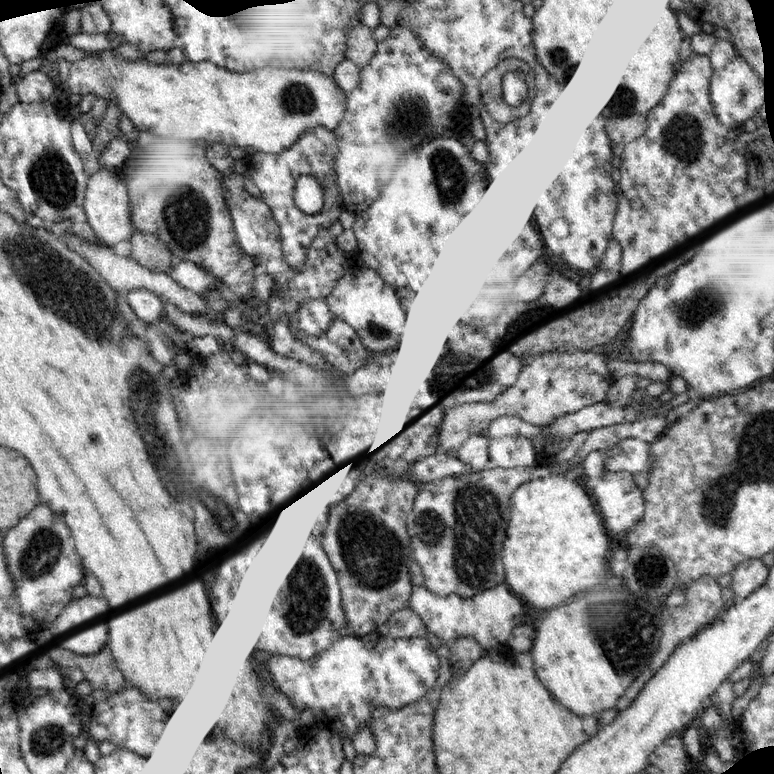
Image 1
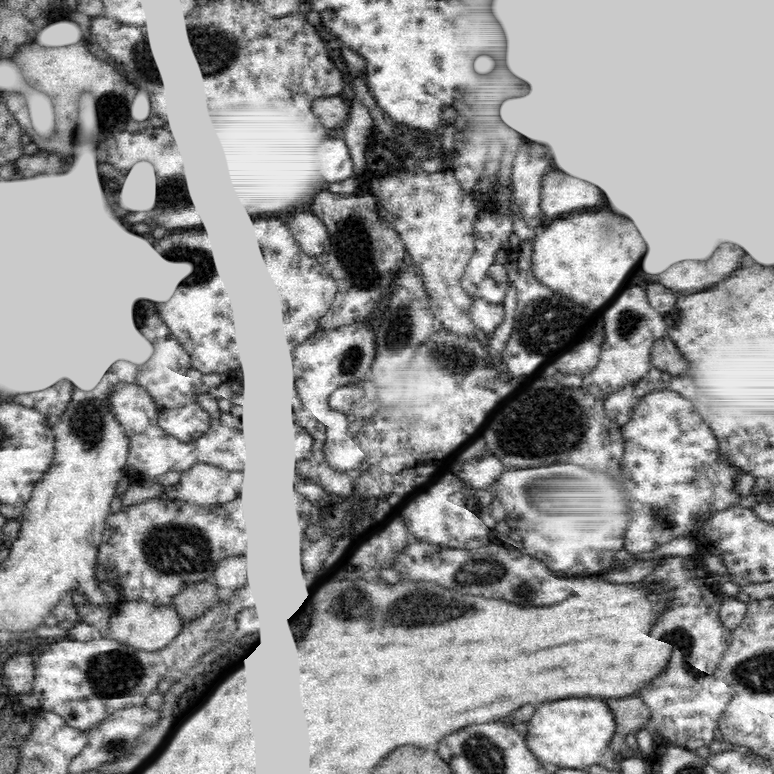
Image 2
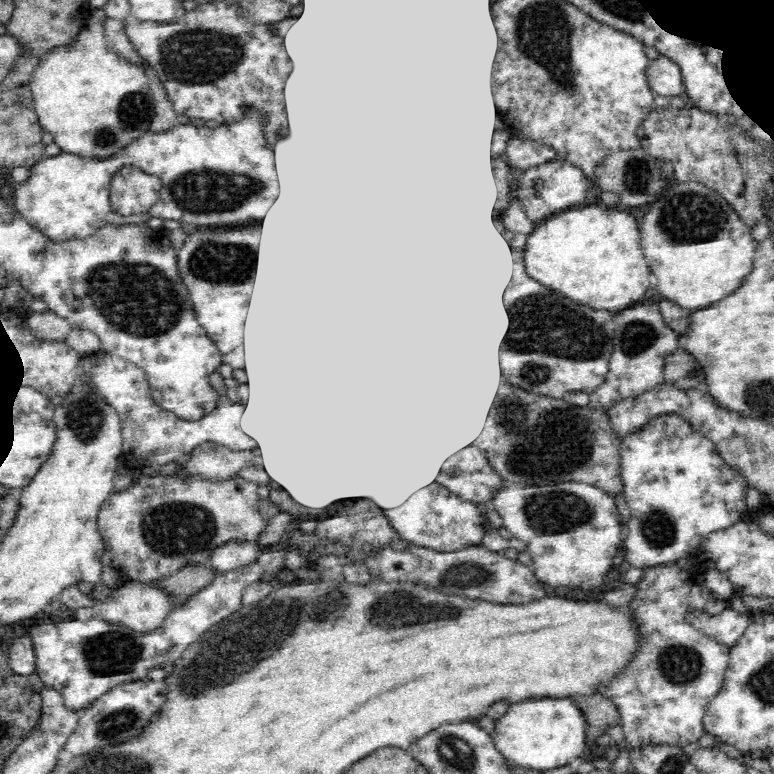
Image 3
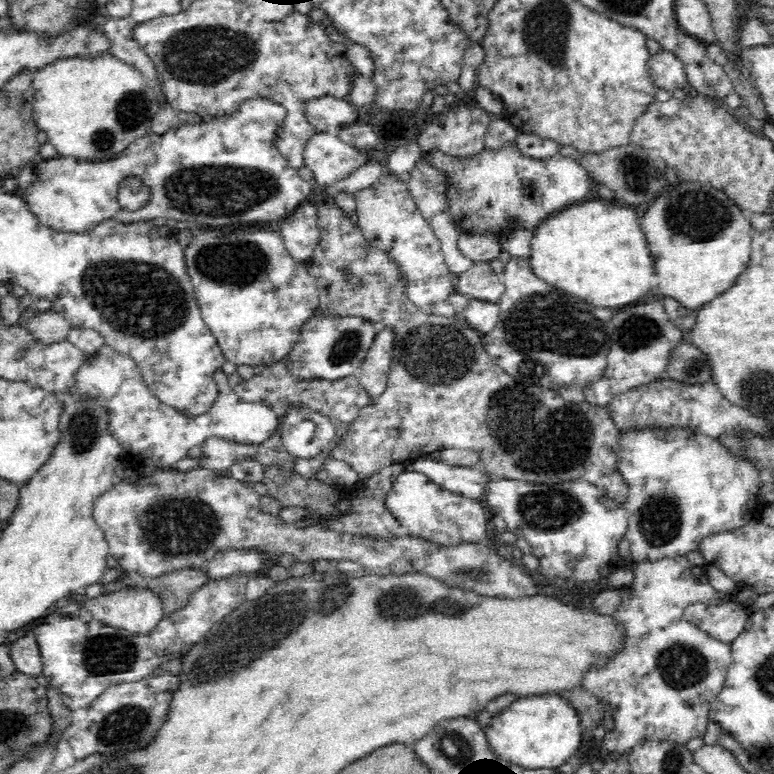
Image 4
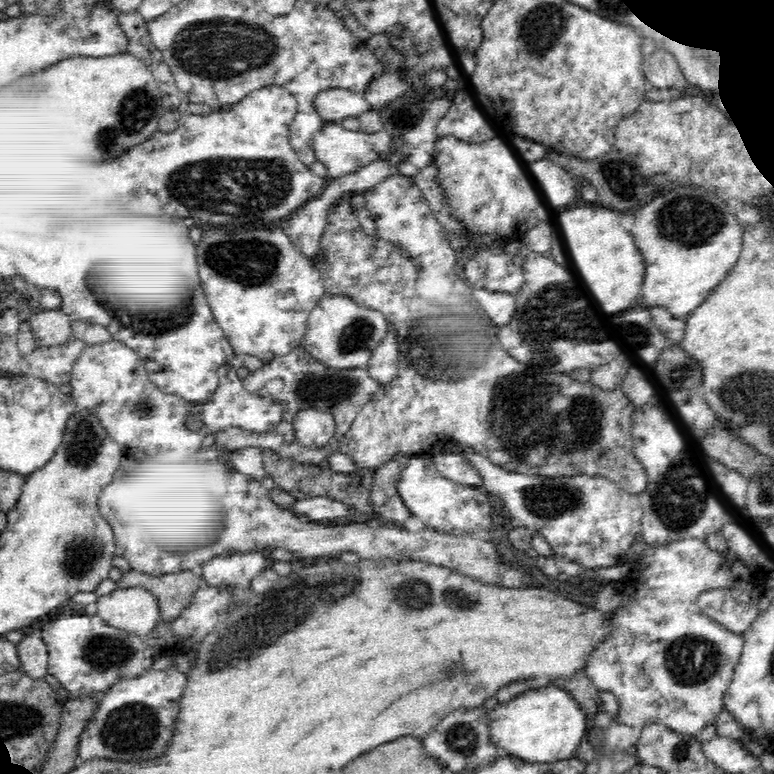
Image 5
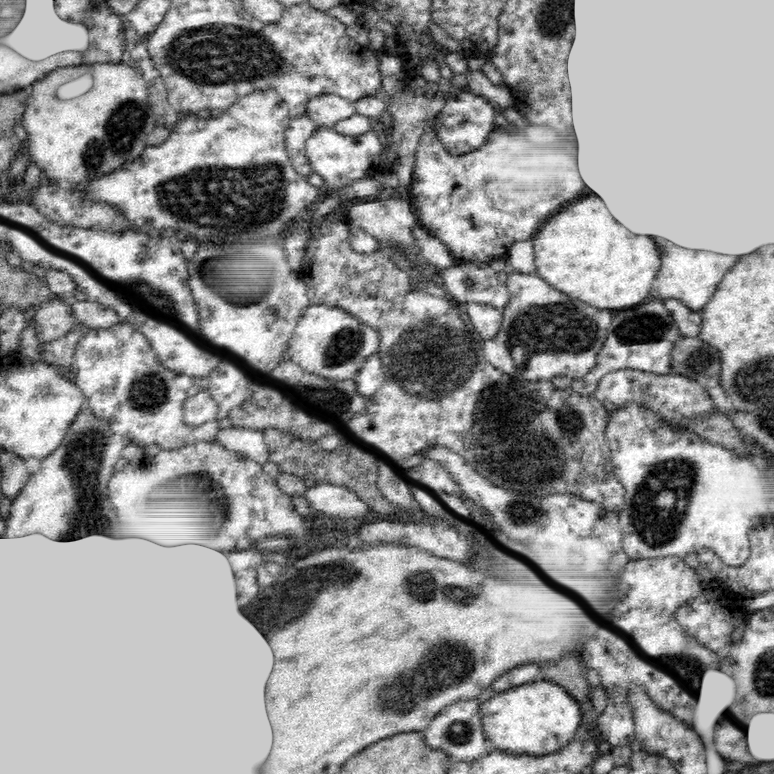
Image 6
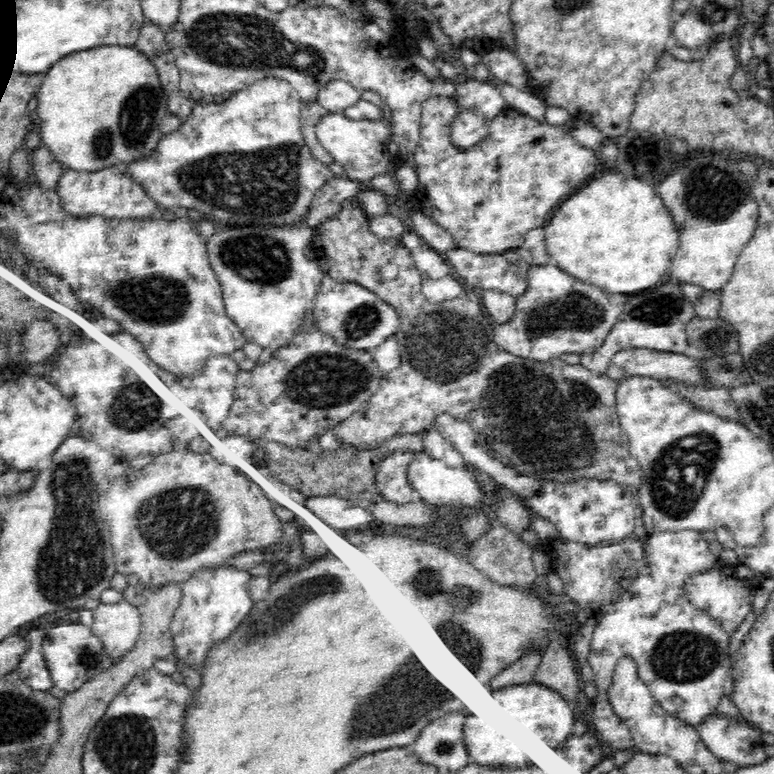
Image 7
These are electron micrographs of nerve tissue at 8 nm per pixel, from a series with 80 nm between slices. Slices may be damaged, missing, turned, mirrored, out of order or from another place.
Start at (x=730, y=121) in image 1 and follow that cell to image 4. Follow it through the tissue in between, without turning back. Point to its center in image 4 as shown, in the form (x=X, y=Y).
(x=150, y=2)

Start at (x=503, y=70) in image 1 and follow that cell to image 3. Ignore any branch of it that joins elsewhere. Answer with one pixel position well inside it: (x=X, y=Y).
(x=132, y=192)

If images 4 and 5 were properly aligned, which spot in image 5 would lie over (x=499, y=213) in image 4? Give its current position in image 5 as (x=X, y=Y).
(x=514, y=203)

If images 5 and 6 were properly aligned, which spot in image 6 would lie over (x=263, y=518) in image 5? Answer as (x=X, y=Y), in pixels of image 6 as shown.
(x=266, y=509)

